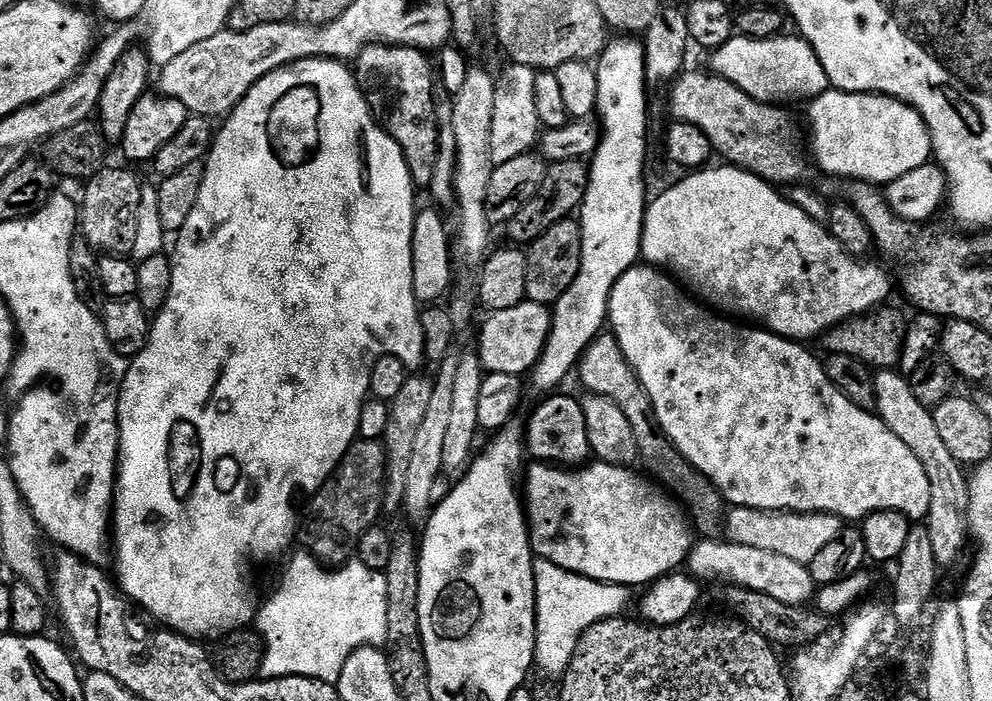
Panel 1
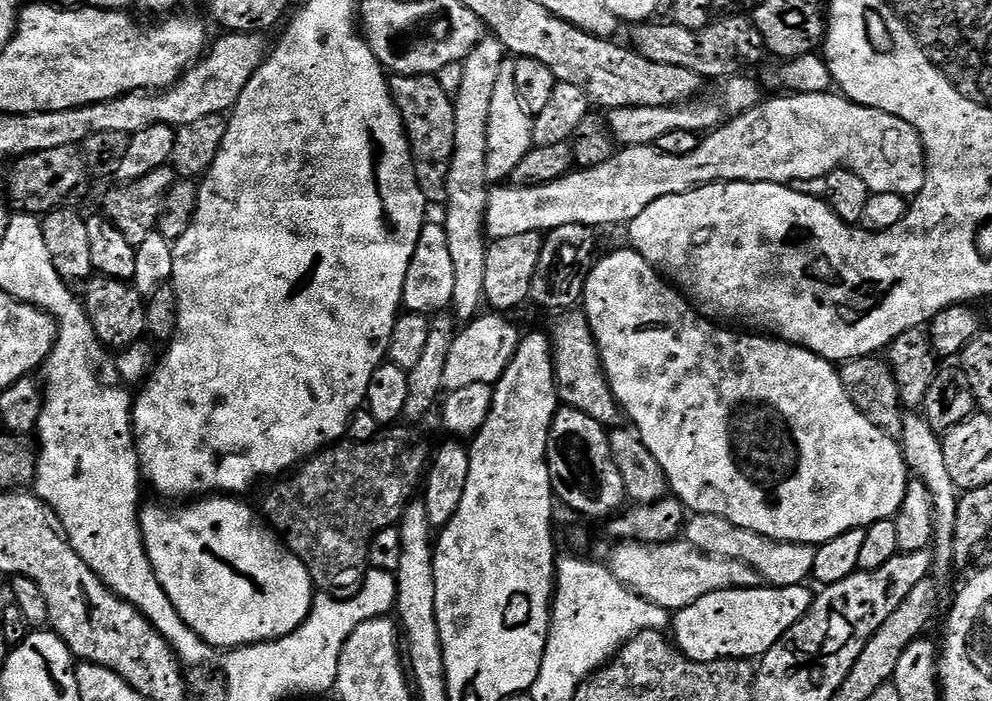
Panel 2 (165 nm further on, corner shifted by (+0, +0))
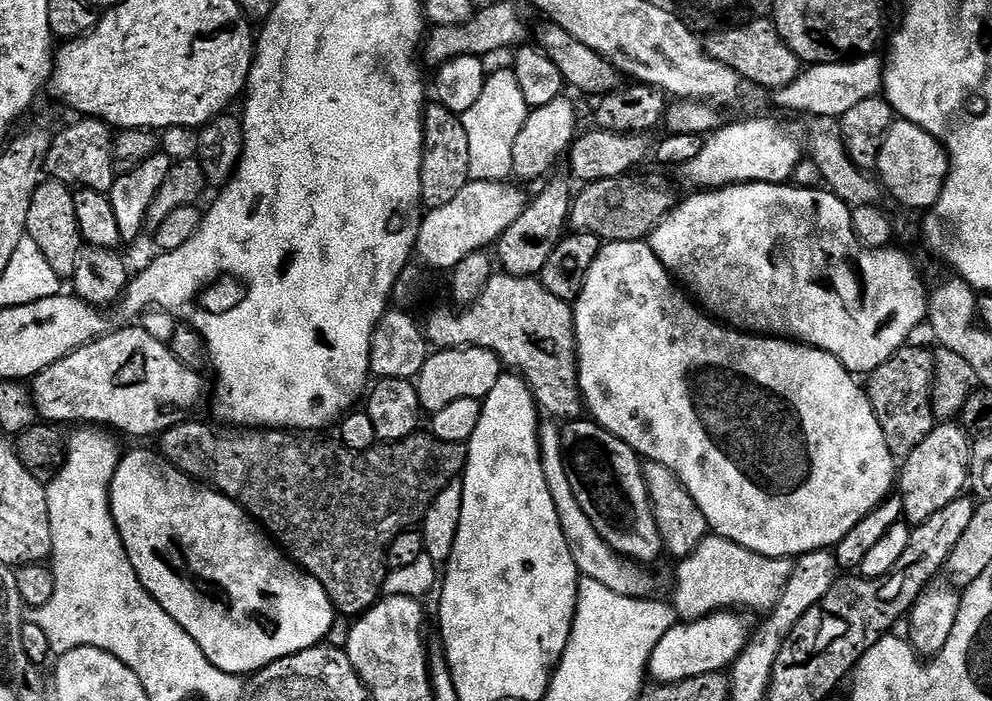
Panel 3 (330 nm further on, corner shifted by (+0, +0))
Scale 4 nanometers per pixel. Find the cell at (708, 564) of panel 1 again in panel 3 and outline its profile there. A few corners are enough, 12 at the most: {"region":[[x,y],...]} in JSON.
{"region":[[540,426],[540,457],[570,558],[614,594],[653,595],[651,567],[620,556],[582,514],[562,428]]}

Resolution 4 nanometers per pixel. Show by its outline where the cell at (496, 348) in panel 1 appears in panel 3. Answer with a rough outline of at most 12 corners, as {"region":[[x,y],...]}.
{"region":[[485,348],[431,353],[414,381],[431,414],[483,401],[502,374]]}

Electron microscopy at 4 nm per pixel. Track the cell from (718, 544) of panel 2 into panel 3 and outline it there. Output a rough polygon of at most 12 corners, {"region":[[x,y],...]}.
{"region":[[709,534],[676,568],[681,621],[776,607],[794,567]]}

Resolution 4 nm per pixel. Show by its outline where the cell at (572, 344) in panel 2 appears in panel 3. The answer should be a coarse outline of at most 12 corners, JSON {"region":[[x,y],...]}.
{"region":[[494,274],[429,345],[485,348],[556,422],[585,415],[576,318],[539,279]]}

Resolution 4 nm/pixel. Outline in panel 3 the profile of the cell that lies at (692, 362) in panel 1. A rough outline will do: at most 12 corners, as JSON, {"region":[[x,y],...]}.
{"region":[[642,240],[574,301],[587,415],[715,535],[835,549],[893,495],[861,381],[717,322]]}

